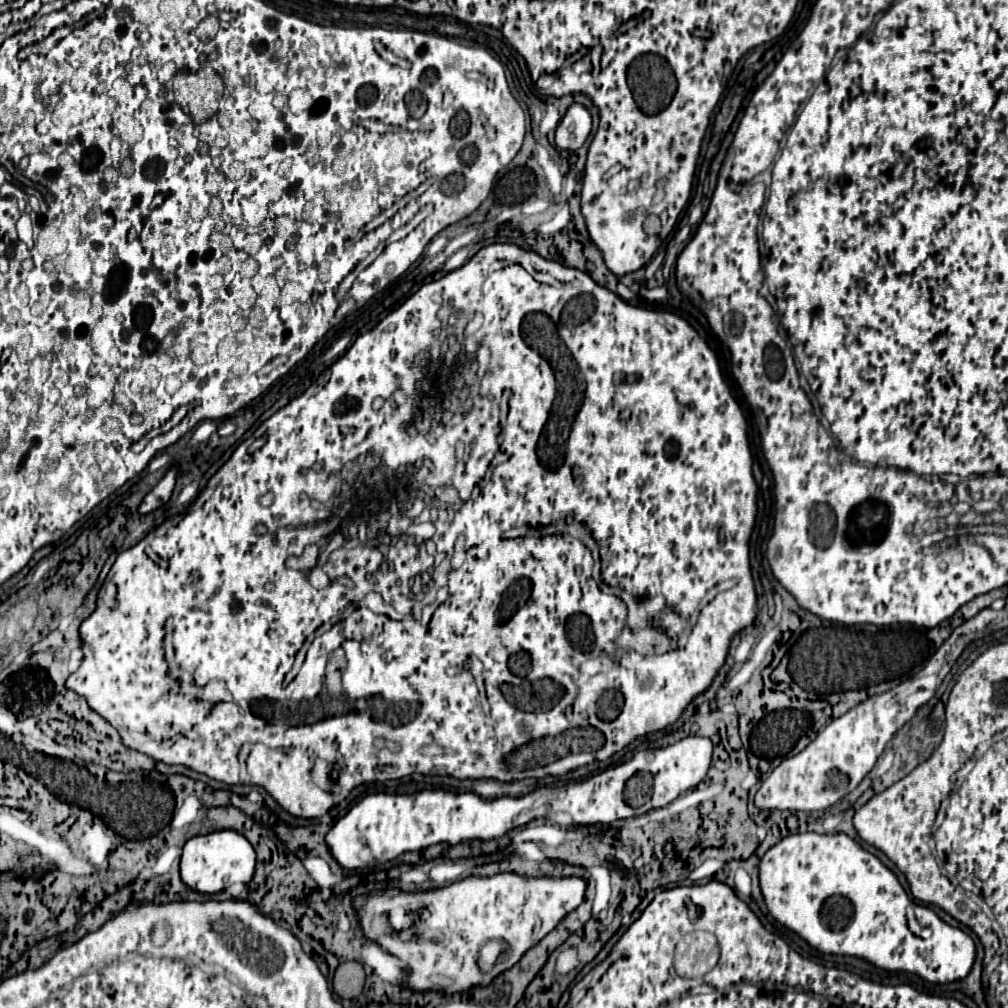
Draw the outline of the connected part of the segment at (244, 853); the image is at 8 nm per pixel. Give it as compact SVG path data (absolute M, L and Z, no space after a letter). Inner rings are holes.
M218 831L210 835L198 835L186 841L180 861L180 875L184 885L192 891L216 895L234 883L246 885L250 877L254 877L254 865L256 853L244 835L236 831Z

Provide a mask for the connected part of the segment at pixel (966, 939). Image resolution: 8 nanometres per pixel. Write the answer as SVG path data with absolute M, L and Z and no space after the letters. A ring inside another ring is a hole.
M798 833L788 835L778 845L766 851L760 861L760 889L764 895L764 903L770 915L782 923L784 927L798 933L810 947L820 953L832 955L852 955L870 961L872 965L886 971L906 971L916 973L928 983L952 983L964 979L976 959L976 945L970 935L944 923L936 913L924 907L924 919L920 923L932 929L928 939L916 937L910 931L907 920L907 907L914 905L906 891L902 889L896 875L882 865L878 857L864 851L854 839L844 833L836 835L818 835L818 833Z

